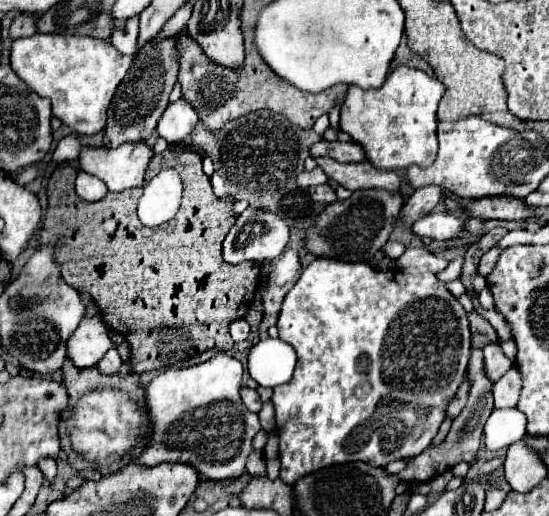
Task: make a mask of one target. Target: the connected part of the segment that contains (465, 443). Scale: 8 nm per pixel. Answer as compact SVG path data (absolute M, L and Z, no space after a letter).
M472 349L472 357L470 357L470 367L468 367L468 377L470 377L470 393L468 393L468 403L464 407L464 411L460 413L460 417L456 417L452 421L452 427L450 427L450 433L448 437L444 439L442 445L438 447L428 447L424 453L420 453L418 457L410 459L408 461L408 467L404 471L398 473L400 481L404 483L424 483L424 481L430 481L434 479L436 475L452 469L454 465L458 465L460 461L466 461L466 463L472 463L474 461L474 455L480 447L480 439L482 439L482 433L484 433L484 423L486 419L490 417L492 409L494 409L494 399L492 399L492 381L488 379L486 371L484 371L484 355L482 355L482 349Z

